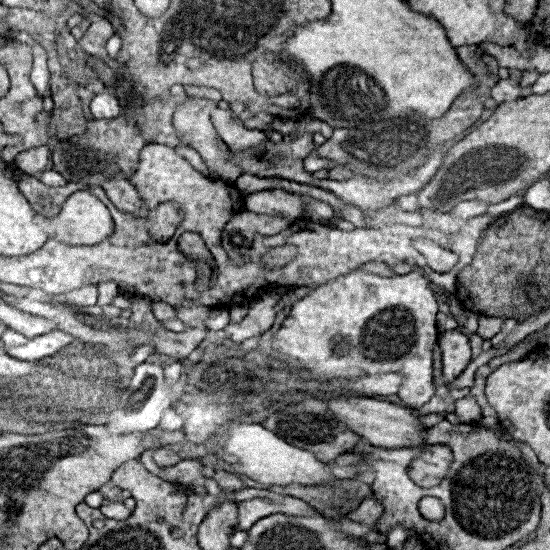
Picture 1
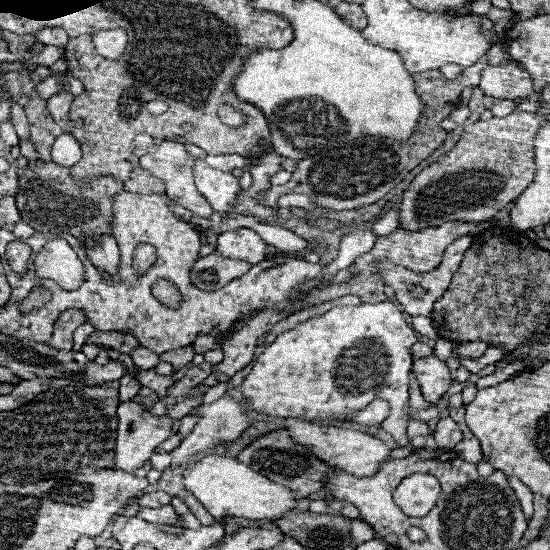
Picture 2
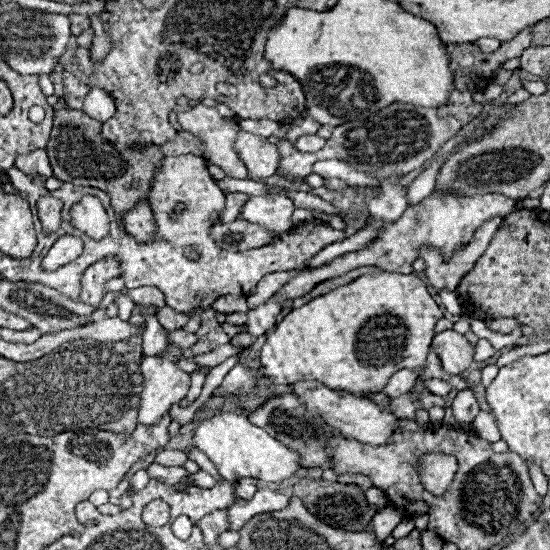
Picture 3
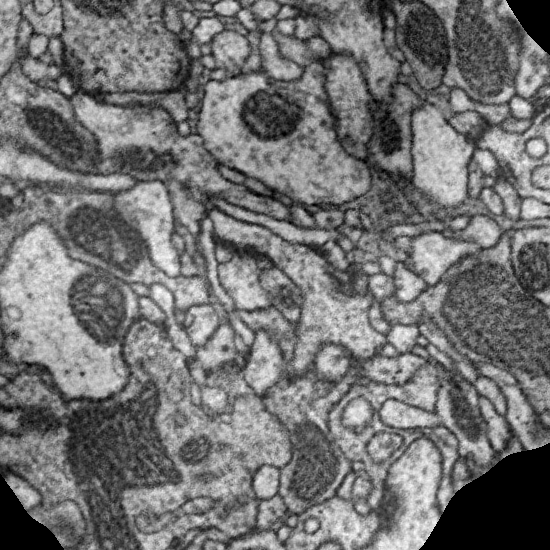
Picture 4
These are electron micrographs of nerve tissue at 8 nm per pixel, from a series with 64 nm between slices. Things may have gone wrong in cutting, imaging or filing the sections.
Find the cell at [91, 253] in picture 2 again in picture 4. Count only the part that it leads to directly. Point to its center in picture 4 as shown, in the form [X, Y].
[332, 362]

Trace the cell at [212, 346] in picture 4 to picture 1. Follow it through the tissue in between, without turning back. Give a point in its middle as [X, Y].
[191, 120]

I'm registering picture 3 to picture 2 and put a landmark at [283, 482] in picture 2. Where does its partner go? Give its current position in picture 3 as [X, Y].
[299, 447]

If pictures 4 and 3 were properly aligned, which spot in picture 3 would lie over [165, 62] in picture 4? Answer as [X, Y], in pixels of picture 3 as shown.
[486, 295]

